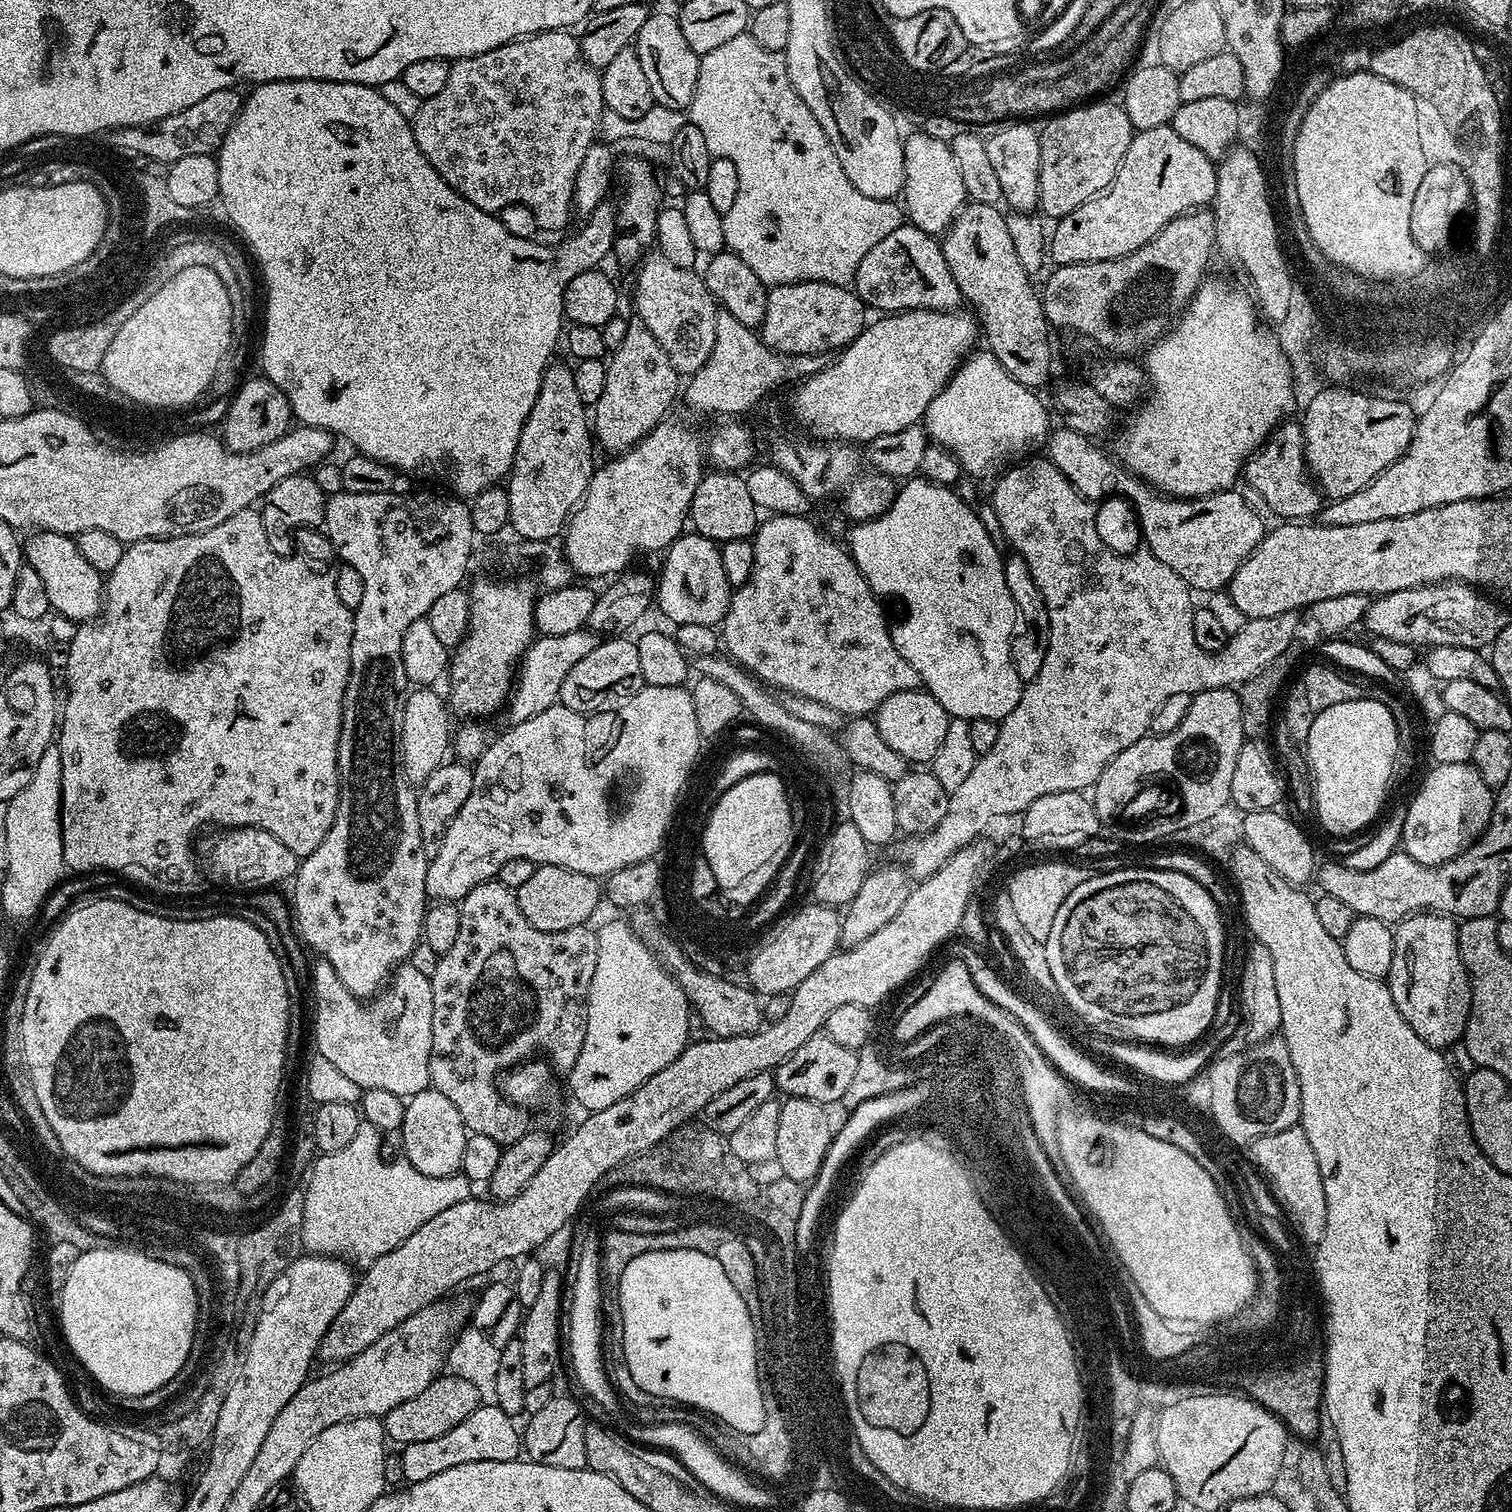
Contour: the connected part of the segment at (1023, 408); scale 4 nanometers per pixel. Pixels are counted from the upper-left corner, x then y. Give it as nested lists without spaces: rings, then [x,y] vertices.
[[[987,350],[973,351],[965,359],[958,371],[948,380],[948,384],[930,402],[922,421],[927,438],[933,444],[948,448],[958,458],[961,469],[972,476],[999,477],[1008,471],[1013,464],[1021,463],[1045,447],[1050,435],[1048,412],[1033,389],[1022,386],[1010,375]]]

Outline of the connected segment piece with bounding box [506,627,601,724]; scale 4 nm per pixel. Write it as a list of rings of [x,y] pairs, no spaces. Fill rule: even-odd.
[[[587,627],[574,630],[574,634],[537,635],[524,651],[516,670],[514,687],[506,705],[509,721],[520,724],[526,718],[534,718],[534,714],[542,714],[542,710],[550,710],[550,706],[559,701],[560,687],[562,682],[566,682],[566,674],[570,674],[570,670],[578,666],[590,650],[597,648],[600,641],[601,637]]]

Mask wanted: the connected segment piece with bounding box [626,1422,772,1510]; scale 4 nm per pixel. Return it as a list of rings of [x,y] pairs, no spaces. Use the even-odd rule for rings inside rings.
[[[644,1422],[641,1424],[641,1428],[627,1429],[626,1435],[628,1439],[645,1449],[661,1448],[662,1451],[676,1456],[677,1462],[701,1484],[699,1487],[705,1493],[717,1496],[719,1500],[726,1500],[730,1504],[735,1504],[737,1509],[740,1510],[744,1510],[744,1508],[768,1508],[771,1506],[772,1496],[762,1485],[755,1484],[746,1473],[739,1472],[730,1461],[723,1460],[716,1453],[716,1448],[710,1441],[703,1440],[694,1429],[687,1428],[684,1422],[665,1422],[662,1424]]]

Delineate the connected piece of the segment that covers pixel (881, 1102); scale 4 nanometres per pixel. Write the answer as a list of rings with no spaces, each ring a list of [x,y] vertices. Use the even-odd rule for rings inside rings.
[[[915,1082],[908,1087],[900,1089],[894,1093],[882,1094],[881,1097],[870,1098],[869,1101],[862,1102],[856,1109],[849,1111],[848,1121],[842,1130],[833,1135],[830,1142],[830,1150],[822,1162],[822,1170],[816,1175],[815,1180],[807,1185],[802,1202],[802,1214],[794,1221],[796,1228],[796,1244],[800,1248],[808,1248],[812,1244],[812,1239],[816,1236],[816,1223],[820,1220],[820,1207],[824,1204],[824,1199],[828,1196],[828,1191],[832,1188],[832,1183],[836,1180],[836,1175],[844,1168],[844,1163],[852,1156],[852,1151],[867,1138],[868,1135],[883,1129],[883,1124],[888,1124],[891,1120],[896,1120],[900,1116],[900,1108],[908,1114],[915,1113],[916,1108],[921,1107],[928,1099],[929,1085],[924,1082]]]

